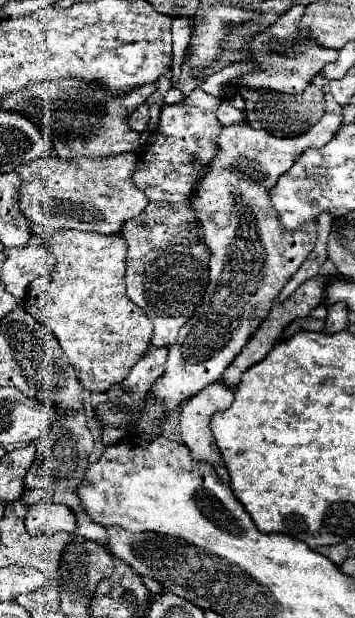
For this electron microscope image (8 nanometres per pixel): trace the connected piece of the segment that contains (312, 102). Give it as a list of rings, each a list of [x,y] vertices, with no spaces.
[[[310,83],[306,91],[300,95],[284,95],[276,91],[254,91],[254,89],[240,89],[240,95],[246,101],[246,117],[250,121],[250,127],[264,129],[278,137],[302,135],[324,115],[324,93],[314,83]]]

